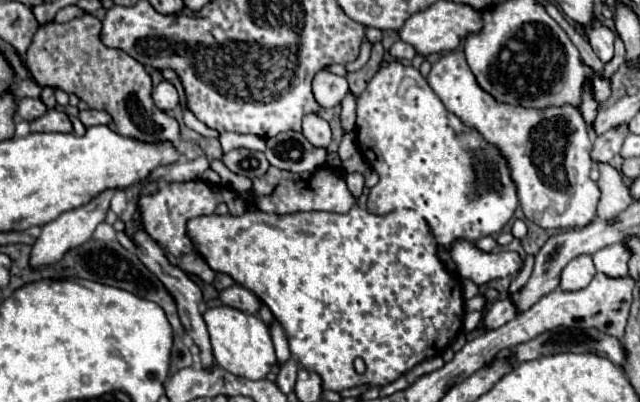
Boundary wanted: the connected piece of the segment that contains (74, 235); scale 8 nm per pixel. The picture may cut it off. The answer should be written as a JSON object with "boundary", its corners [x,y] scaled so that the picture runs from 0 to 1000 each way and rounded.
{"boundary":[[[170,470],[167,480],[158,480],[155,490],[148,490],[145,500],[139,500],[136,510],[123,515],[123,520],[114,520],[114,525],[105,525],[98,535],[92,535],[86,550],[73,555],[64,565],[64,585],[58,590],[52,619],[48,619],[48,639],[45,639],[45,664],[48,669],[61,669],[61,664],[70,664],[70,659],[83,659],[83,654],[92,654],[105,624],[111,619],[120,619],[123,609],[130,609],[133,600],[142,595],[148,565],[164,550],[164,530],[170,520],[170,500],[173,490],[180,485],[177,470]]]}

